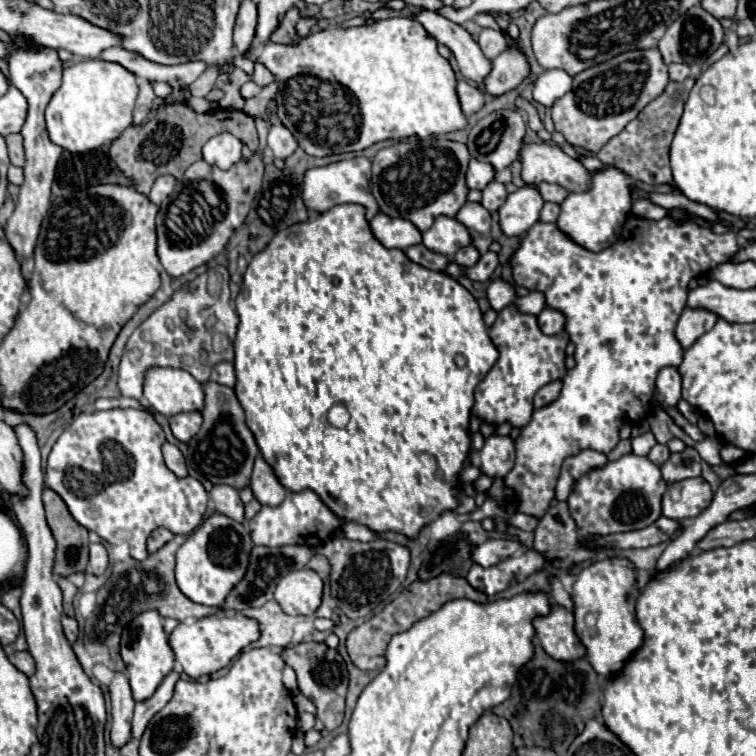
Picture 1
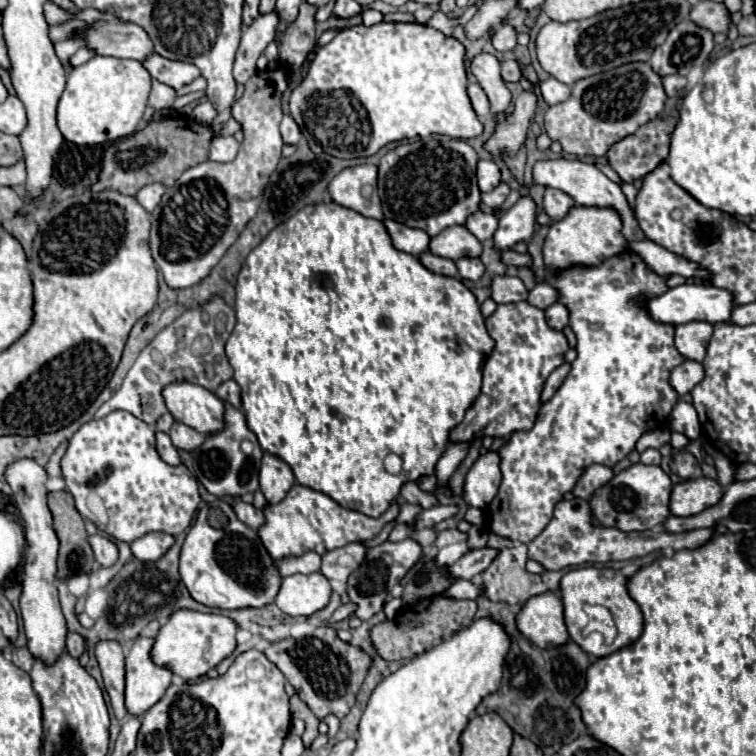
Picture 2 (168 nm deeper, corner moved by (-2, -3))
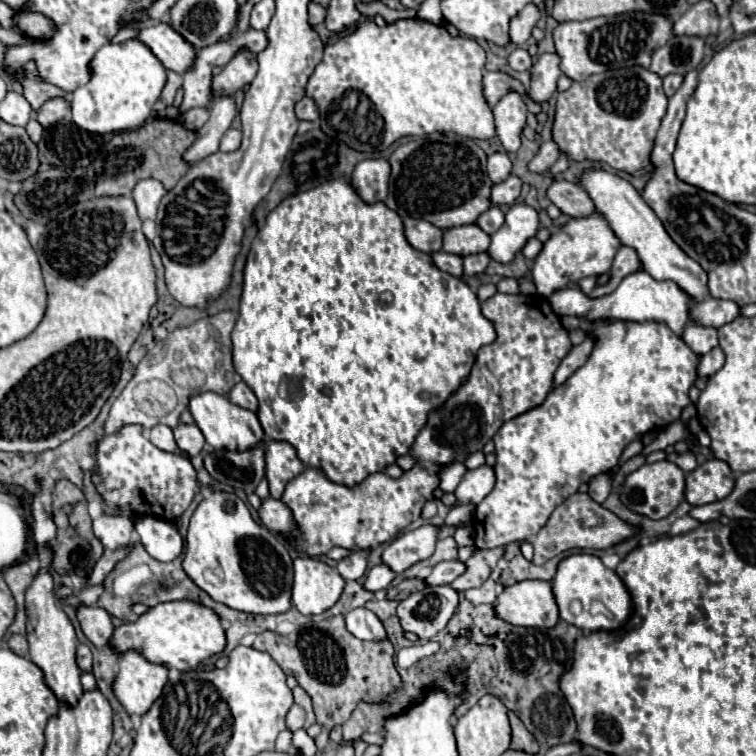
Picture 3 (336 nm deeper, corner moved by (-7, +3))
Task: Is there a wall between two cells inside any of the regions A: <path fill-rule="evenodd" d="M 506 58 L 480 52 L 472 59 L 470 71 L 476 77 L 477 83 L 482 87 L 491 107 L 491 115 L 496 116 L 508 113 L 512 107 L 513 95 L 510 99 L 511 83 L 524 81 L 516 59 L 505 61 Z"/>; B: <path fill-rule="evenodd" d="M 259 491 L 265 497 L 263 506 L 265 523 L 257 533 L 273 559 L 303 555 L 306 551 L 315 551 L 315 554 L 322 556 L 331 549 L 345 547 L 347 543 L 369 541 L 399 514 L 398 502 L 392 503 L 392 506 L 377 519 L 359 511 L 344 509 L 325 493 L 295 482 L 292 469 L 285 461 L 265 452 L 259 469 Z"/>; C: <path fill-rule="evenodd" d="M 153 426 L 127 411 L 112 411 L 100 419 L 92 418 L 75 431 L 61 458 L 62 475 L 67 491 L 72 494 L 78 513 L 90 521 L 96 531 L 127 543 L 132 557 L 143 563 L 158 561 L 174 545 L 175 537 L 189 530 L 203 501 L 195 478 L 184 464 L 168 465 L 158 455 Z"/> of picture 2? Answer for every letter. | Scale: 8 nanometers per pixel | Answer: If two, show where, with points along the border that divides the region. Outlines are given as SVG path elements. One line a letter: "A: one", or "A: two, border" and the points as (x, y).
A: two, border (502, 59), (500, 62), (500, 75), (509, 85)
B: two, border (295, 482), (281, 500), (274, 503), (264, 503)
C: two, border (174, 537), (169, 533), (150, 531), (135, 539), (129, 545)

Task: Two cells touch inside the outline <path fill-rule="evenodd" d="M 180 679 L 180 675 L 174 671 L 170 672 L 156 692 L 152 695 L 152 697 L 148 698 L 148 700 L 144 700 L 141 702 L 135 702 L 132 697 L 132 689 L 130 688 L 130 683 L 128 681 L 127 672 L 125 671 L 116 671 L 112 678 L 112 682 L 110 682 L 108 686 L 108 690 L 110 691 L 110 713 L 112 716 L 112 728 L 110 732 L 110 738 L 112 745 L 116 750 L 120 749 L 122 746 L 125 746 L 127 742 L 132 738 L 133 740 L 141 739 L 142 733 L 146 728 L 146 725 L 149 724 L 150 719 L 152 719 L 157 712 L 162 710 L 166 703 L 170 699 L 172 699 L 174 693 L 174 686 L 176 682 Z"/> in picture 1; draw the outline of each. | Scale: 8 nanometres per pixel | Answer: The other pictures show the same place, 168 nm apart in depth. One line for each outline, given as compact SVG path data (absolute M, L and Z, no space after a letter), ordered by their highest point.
M116 671L111 681L108 686L112 716L110 738L112 745L118 750L131 739L130 730L135 700L132 697L127 672Z
M174 671L170 672L156 692L148 700L141 702L135 702L135 708L133 712L133 718L131 722L130 735L133 740L141 739L142 733L149 724L150 719L152 719L157 712L162 710L166 703L172 699L174 693L174 686L176 682L180 679L180 675Z

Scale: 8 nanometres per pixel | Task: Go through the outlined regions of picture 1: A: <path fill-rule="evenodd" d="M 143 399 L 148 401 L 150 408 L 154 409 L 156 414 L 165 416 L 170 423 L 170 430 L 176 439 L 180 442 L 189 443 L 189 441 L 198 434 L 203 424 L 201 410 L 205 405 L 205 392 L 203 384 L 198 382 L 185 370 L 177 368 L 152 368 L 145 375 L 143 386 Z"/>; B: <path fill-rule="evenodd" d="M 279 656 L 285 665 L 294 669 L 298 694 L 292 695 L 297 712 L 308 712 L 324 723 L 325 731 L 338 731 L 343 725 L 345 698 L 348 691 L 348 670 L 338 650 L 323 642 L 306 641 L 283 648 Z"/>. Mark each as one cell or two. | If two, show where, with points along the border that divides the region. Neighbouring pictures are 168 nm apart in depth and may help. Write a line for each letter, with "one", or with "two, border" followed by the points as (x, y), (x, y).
A: two, border (200, 412), (196, 410), (185, 411), (175, 413), (166, 418)
B: two, border (299, 692), (311, 701), (316, 709), (316, 714)

